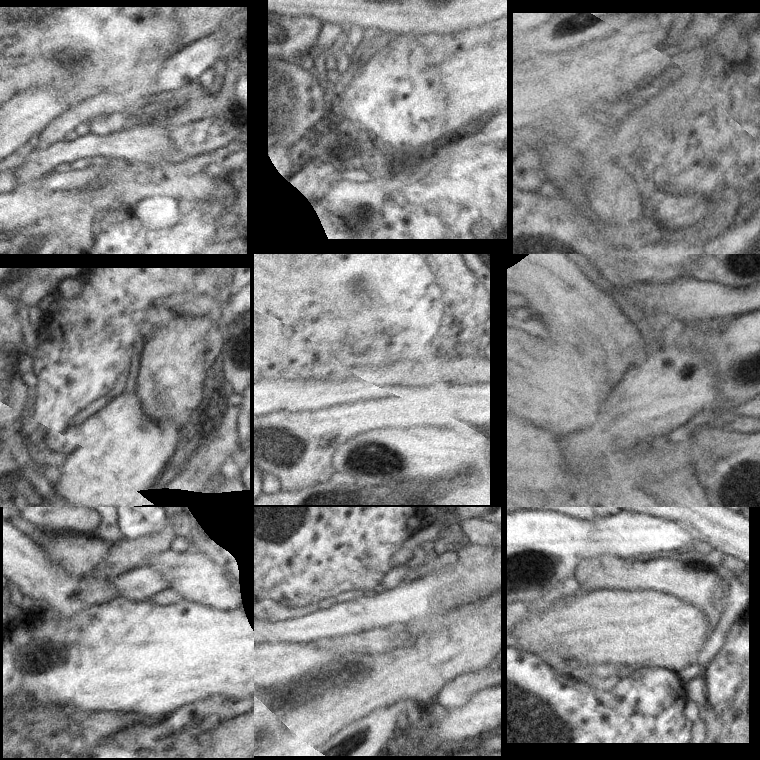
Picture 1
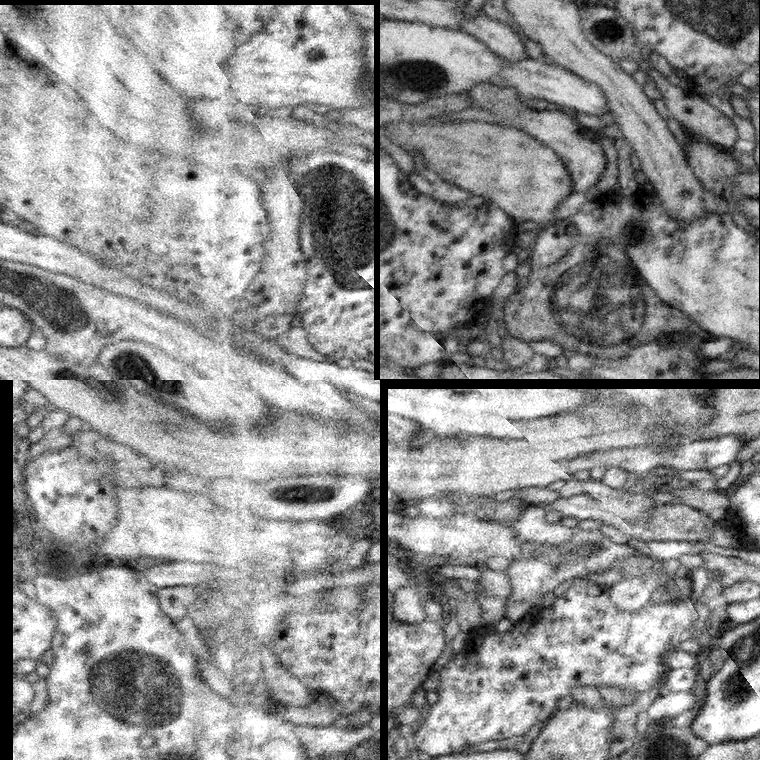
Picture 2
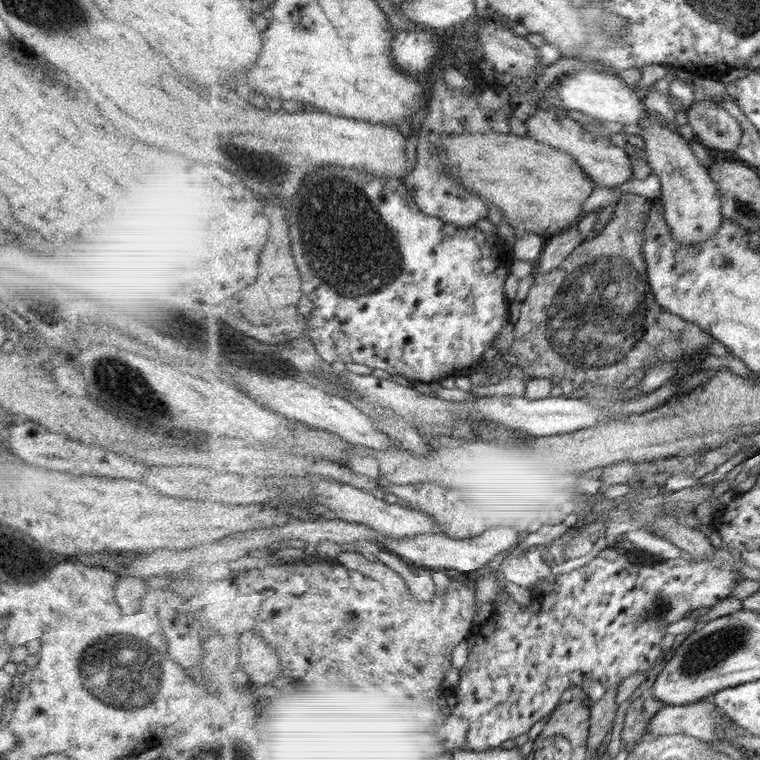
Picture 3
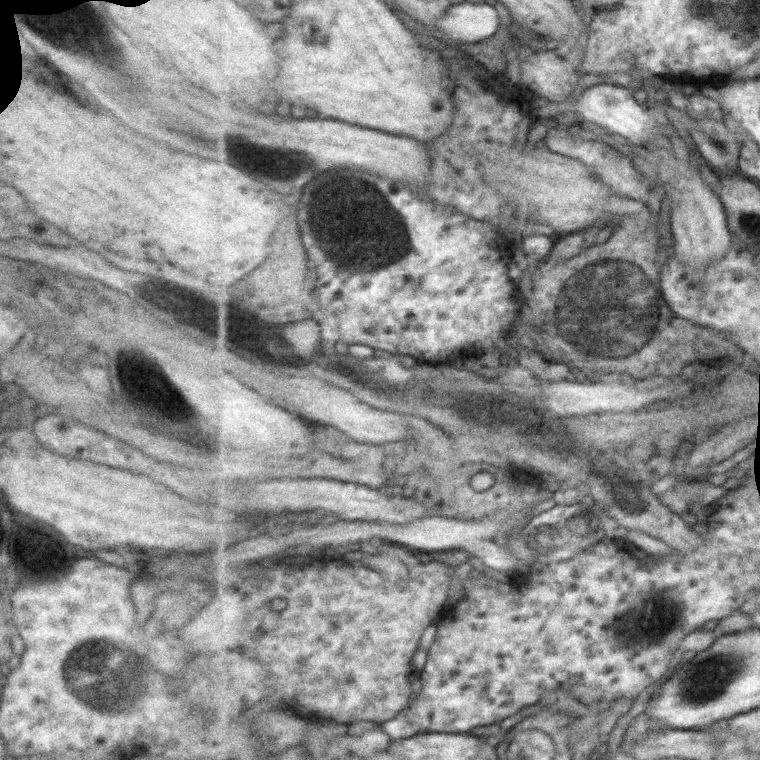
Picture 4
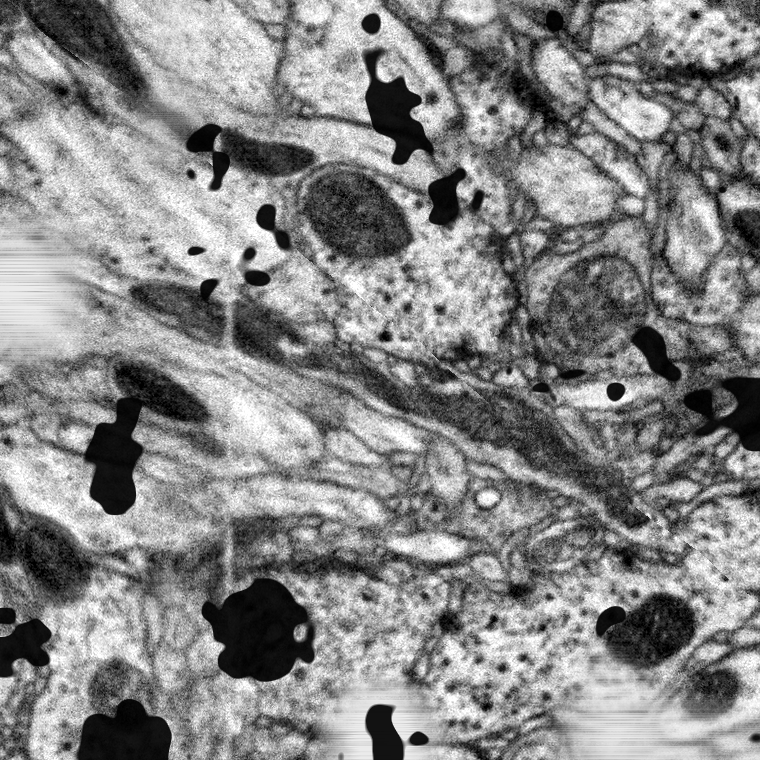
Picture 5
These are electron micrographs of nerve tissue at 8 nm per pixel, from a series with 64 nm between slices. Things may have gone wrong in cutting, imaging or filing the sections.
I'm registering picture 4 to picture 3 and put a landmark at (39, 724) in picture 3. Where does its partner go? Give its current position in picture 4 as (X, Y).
(22, 726)

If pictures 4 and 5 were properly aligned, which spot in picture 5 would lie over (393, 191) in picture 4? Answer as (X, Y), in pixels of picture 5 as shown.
(390, 183)

